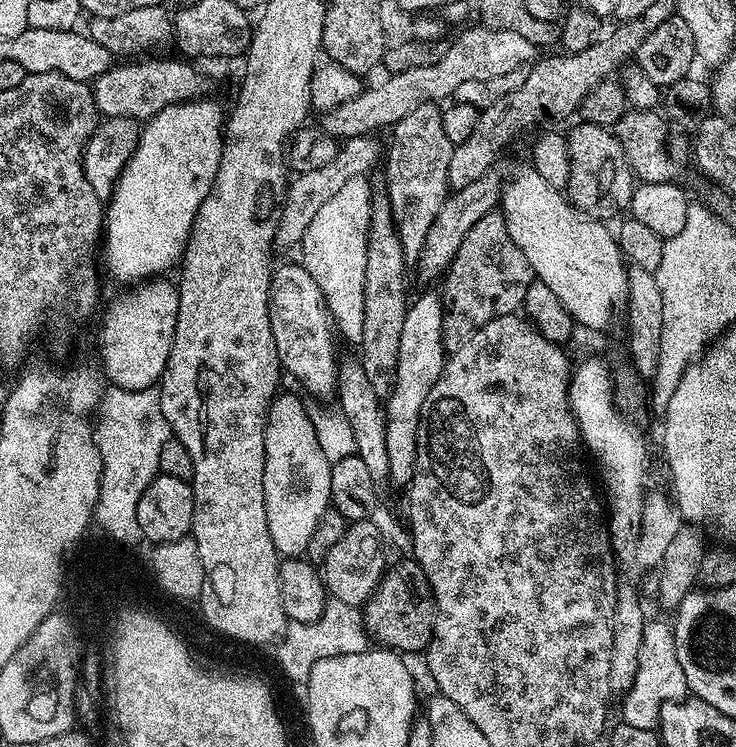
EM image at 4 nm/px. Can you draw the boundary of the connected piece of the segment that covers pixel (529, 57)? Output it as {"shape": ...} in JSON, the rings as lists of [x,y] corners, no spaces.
{"shape":[[[483,26],[468,28],[456,41],[447,45],[445,54],[434,65],[414,66],[413,69],[389,75],[377,88],[365,87],[350,102],[323,113],[322,130],[328,136],[335,136],[340,142],[356,135],[379,133],[379,128],[396,125],[424,103],[447,101],[464,82],[507,74],[524,65],[531,65],[537,56],[538,48],[519,34]]]}

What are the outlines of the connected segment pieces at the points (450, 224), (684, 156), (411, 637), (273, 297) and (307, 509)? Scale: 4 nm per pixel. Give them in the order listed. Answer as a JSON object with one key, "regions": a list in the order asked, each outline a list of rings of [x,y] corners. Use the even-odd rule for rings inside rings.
{"regions":[[[[493,170],[482,174],[482,178],[478,178],[478,182],[466,186],[463,190],[449,191],[445,201],[442,202],[441,210],[438,211],[438,216],[430,227],[429,234],[426,235],[424,249],[421,250],[419,259],[414,264],[424,286],[431,285],[428,283],[435,276],[440,278],[447,273],[452,259],[456,257],[462,246],[462,238],[466,238],[466,234],[470,234],[470,226],[474,226],[474,222],[479,222],[481,218],[486,218],[486,214],[497,211],[502,191],[502,179],[500,180],[498,172]]],[[[628,110],[614,127],[618,142],[626,154],[632,175],[641,184],[679,181],[684,167],[690,164],[690,140],[664,119],[659,111],[637,112]]],[[[407,559],[385,571],[372,596],[362,605],[364,628],[377,645],[390,648],[393,652],[423,653],[432,640],[432,590],[426,582],[426,574],[422,574],[422,566],[415,559]]],[[[303,263],[284,264],[272,274],[268,295],[270,330],[274,330],[274,346],[280,355],[280,367],[296,380],[301,380],[316,396],[330,397],[337,391],[340,365],[336,358],[337,333],[322,290],[304,269]]],[[[277,395],[268,408],[268,419],[264,422],[264,501],[266,502],[266,526],[270,526],[270,538],[274,542],[277,553],[281,557],[303,557],[310,546],[310,537],[314,535],[314,526],[318,526],[318,518],[330,507],[332,499],[332,466],[319,445],[318,434],[315,432],[313,417],[308,408],[296,396]]]]}

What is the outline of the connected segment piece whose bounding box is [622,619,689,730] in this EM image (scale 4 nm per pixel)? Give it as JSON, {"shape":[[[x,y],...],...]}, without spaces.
{"shape":[[[649,619],[642,630],[642,646],[638,650],[638,670],[634,682],[623,693],[623,723],[639,726],[640,729],[656,728],[660,718],[660,708],[675,700],[683,700],[689,695],[686,674],[678,663],[678,650],[674,646],[672,624],[664,620]]]}

